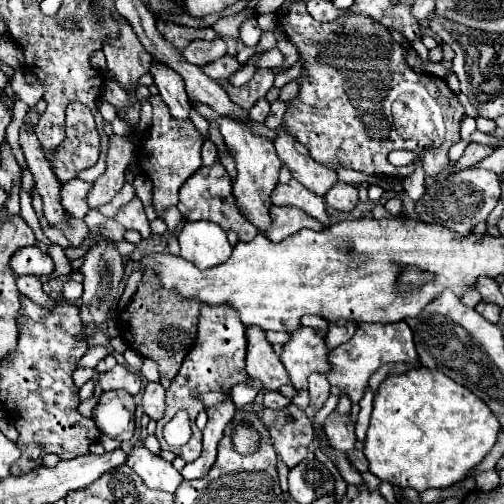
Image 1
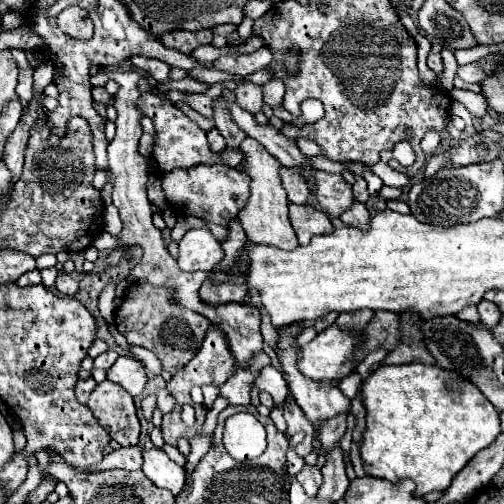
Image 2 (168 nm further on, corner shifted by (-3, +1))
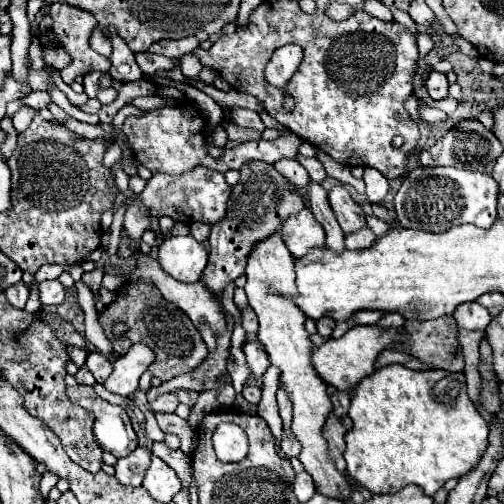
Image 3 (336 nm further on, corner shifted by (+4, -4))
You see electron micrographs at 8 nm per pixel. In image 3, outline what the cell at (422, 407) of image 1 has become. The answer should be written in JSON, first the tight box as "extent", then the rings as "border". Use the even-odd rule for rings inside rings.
{"extent":[346,365,490,495],"border":[[[404,365],[382,367],[370,377],[364,377],[354,389],[348,415],[354,427],[346,433],[346,471],[370,493],[396,493],[406,485],[418,485],[426,495],[434,495],[448,479],[460,479],[468,473],[488,445],[490,429],[466,393],[464,373],[448,373],[442,369],[414,371]]]}

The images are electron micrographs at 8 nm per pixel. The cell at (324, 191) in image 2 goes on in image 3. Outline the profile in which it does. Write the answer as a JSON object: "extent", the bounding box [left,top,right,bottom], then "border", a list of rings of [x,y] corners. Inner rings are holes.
{"extent":[328,185,366,233],"border":[[[336,185],[328,193],[328,201],[330,201],[330,207],[332,207],[344,233],[352,233],[352,231],[362,229],[366,225],[362,207],[350,197],[350,193],[342,185]]]}

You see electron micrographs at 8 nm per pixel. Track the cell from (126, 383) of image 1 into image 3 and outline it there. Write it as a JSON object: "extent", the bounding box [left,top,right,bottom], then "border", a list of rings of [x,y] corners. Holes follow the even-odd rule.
{"extent":[104,343,154,397],"border":[[[142,343],[132,345],[126,355],[122,355],[114,361],[114,371],[104,381],[104,387],[110,393],[122,395],[122,397],[132,395],[134,391],[138,391],[140,375],[148,369],[148,365],[152,361],[154,361],[154,353],[146,345],[142,345]]]}

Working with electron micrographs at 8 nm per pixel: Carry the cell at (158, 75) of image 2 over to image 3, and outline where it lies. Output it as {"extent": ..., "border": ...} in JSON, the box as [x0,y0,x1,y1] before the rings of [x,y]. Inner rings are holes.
{"extent":[104,27,144,81],"border":[[[108,27],[104,31],[108,33],[108,37],[112,41],[112,47],[114,47],[112,57],[110,57],[110,61],[112,61],[110,75],[118,81],[138,81],[140,77],[144,77],[142,69],[138,67],[138,63],[134,59],[134,51],[128,49],[128,45],[118,37],[116,29]]]}

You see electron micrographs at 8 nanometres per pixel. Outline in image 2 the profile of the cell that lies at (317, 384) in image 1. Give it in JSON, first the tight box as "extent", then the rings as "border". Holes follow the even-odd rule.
{"extent":[319,414,348,452],"border":[[[341,414],[340,418],[331,418],[327,422],[321,424],[321,432],[319,432],[319,440],[323,444],[323,450],[329,452],[341,438],[347,430],[347,418],[348,414]]]}

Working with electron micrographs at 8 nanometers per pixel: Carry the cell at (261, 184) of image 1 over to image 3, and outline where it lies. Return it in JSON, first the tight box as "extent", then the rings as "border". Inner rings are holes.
{"extent":[244,231,350,499],"border":[[[280,231],[274,235],[258,241],[250,255],[246,265],[246,277],[248,283],[244,287],[250,307],[258,315],[260,327],[258,327],[258,341],[268,353],[268,359],[274,367],[280,369],[280,387],[288,393],[292,405],[294,405],[294,419],[292,419],[292,433],[300,439],[304,451],[298,455],[304,469],[312,475],[318,493],[326,497],[344,499],[350,495],[350,485],[346,483],[344,475],[336,471],[336,467],[328,455],[328,444],[322,435],[322,427],[326,423],[326,417],[332,411],[332,401],[326,391],[324,381],[316,377],[316,371],[312,369],[312,361],[308,357],[310,349],[314,347],[308,339],[308,331],[304,329],[304,313],[296,309],[288,299],[282,299],[278,295],[270,293],[270,287],[280,289],[282,293],[296,293],[296,281],[294,281],[294,257],[290,255],[288,247],[282,241]]]}

